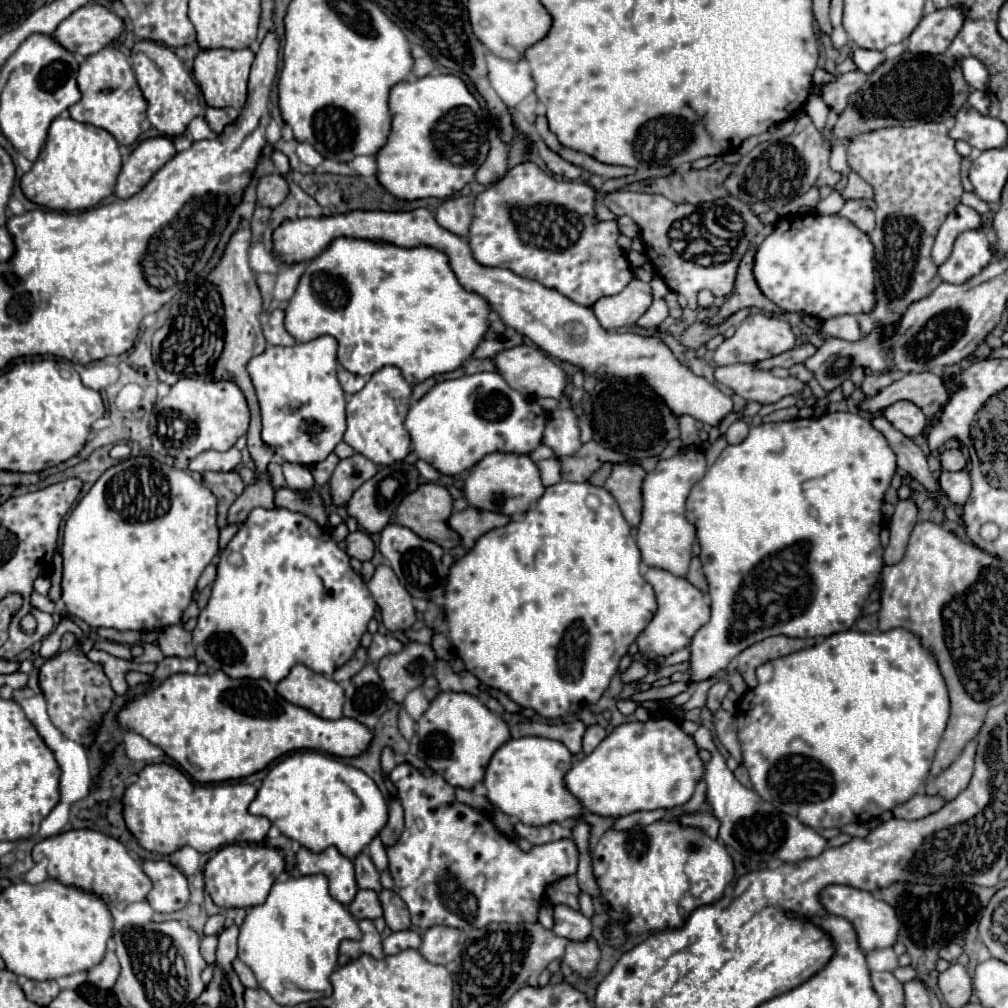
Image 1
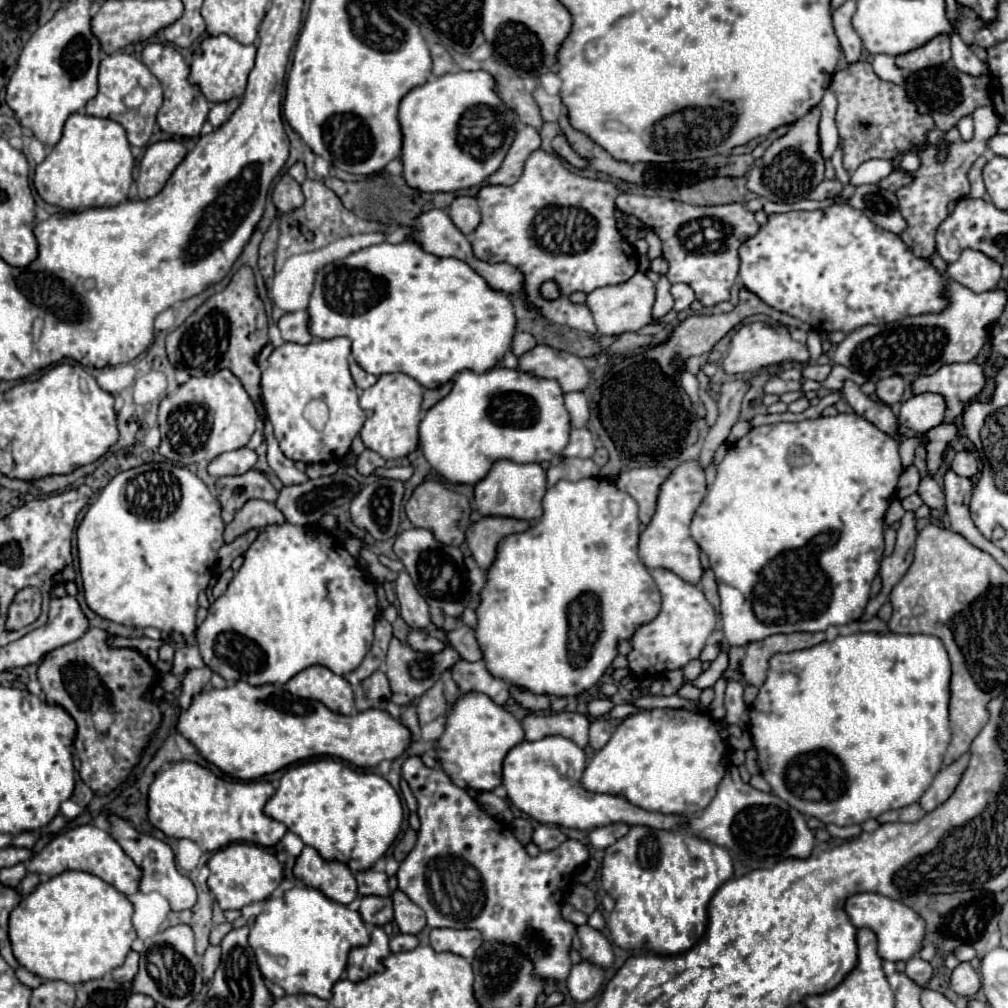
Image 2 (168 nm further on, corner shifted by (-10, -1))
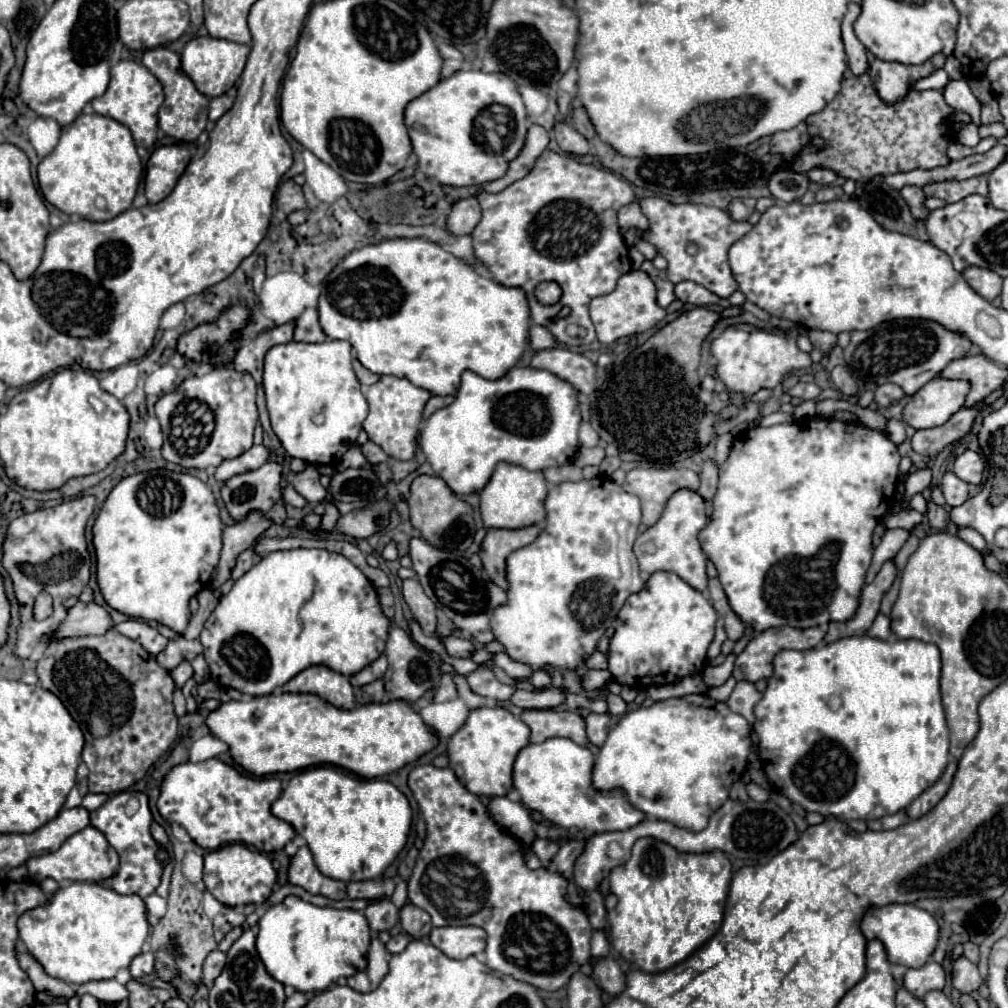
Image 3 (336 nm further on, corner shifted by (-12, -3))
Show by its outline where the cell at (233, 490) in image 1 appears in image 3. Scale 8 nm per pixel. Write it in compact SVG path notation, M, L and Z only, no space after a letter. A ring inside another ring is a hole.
M266 462L258 470L238 474L224 482L222 500L230 516L240 522L252 510L266 514L280 498L280 480L282 480L282 464Z

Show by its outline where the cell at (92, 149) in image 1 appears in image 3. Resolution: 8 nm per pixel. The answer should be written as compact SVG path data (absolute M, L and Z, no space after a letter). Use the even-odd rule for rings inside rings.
M80 114L64 128L58 146L38 164L44 198L58 210L92 222L112 220L132 206L142 176L142 162L130 130L100 114Z

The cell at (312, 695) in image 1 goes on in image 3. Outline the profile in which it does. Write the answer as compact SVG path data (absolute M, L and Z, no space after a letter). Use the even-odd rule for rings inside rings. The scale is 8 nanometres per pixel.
M310 666L302 670L282 686L282 692L310 692L338 708L354 708L352 684L346 676L332 672L328 666Z

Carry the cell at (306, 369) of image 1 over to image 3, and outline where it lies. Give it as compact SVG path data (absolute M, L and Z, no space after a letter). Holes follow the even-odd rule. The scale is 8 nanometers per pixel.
M326 340L320 344L288 342L268 350L264 358L264 393L274 434L292 458L300 458L312 466L336 466L346 450L356 442L362 422L368 416L368 402L362 396L360 382L352 370L352 346L346 340ZM322 414L324 422L314 424L314 416Z

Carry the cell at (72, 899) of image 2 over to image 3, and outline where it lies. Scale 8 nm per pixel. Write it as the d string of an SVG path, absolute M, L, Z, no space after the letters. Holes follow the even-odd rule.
M72 882L60 888L46 906L28 910L18 920L20 940L26 944L28 952L44 966L44 970L70 984L84 984L92 980L110 980L120 968L128 968L132 958L142 952L144 940L148 938L150 924L146 918L146 904L136 894L118 894L112 888L104 888L92 882Z

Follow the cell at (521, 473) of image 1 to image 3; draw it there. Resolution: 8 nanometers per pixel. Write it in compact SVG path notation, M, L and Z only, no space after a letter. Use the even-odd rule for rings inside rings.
M500 462L490 478L490 482L480 492L480 512L486 528L508 528L518 530L532 524L540 524L546 518L546 480L542 472L530 472L526 468Z

